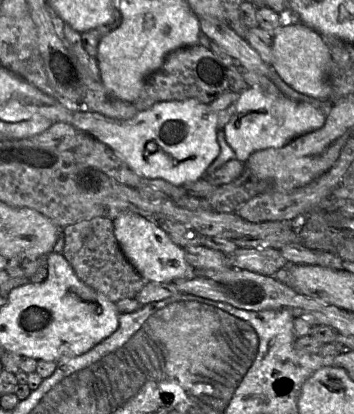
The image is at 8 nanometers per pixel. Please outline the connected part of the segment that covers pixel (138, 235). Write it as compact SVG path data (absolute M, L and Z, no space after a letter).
M126 212L118 215L113 220L113 225L120 249L145 282L173 283L195 274L195 268L185 258L184 249L154 221Z

